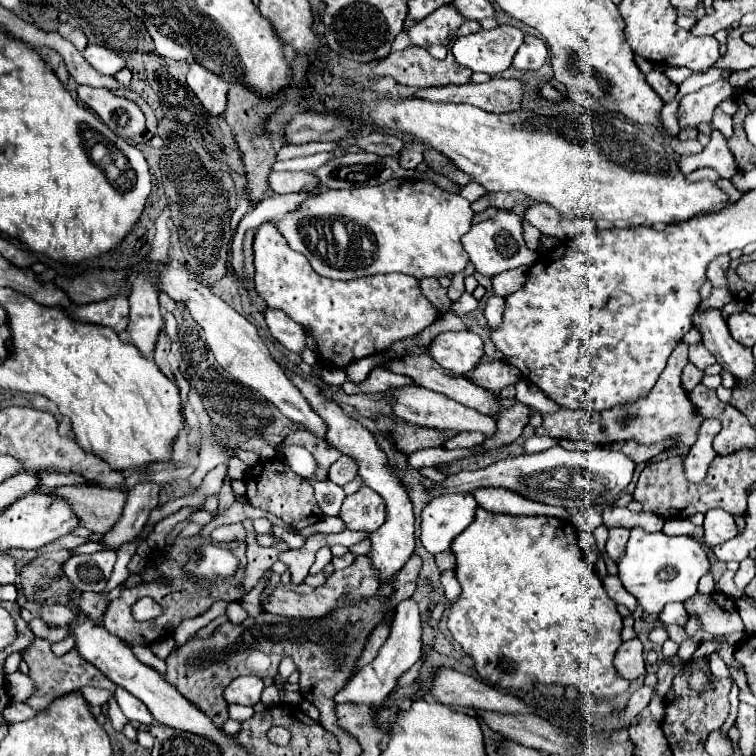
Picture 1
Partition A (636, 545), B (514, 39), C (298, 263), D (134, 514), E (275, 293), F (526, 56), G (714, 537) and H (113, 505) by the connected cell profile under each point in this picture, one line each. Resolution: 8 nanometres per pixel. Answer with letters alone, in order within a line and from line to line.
A
B
C E
D
F
G
H

